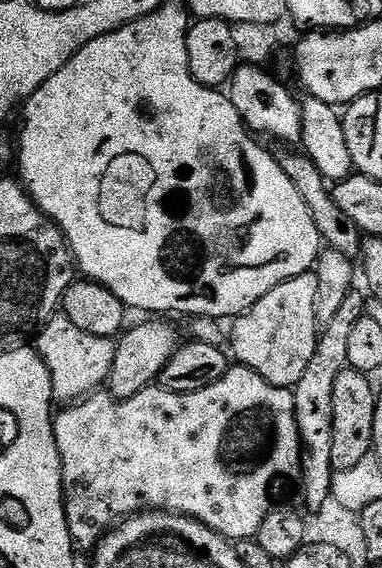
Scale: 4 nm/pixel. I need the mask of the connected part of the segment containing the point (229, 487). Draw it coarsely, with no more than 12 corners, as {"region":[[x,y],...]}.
{"region":[[293,391],[192,394],[54,416],[70,537],[190,516],[253,540],[302,483]]}

